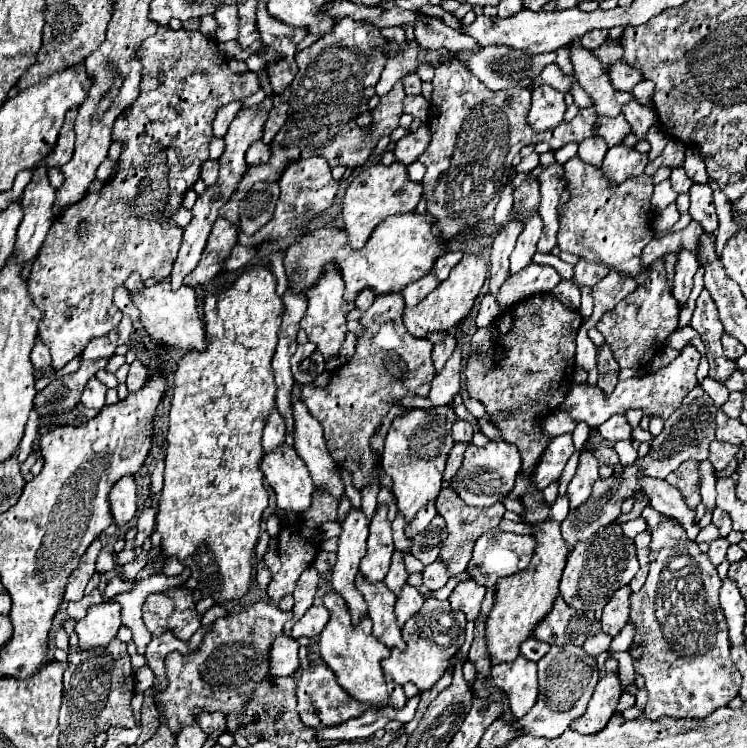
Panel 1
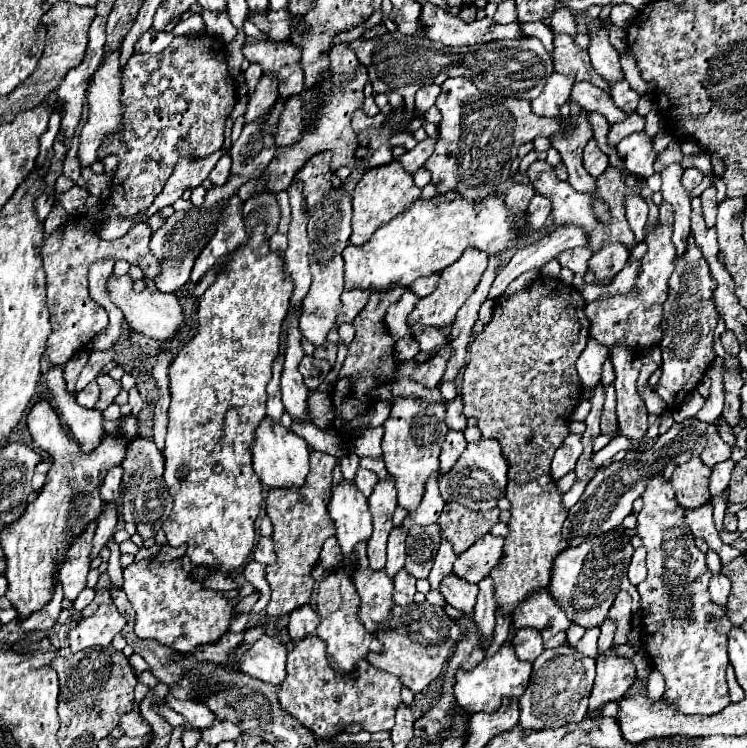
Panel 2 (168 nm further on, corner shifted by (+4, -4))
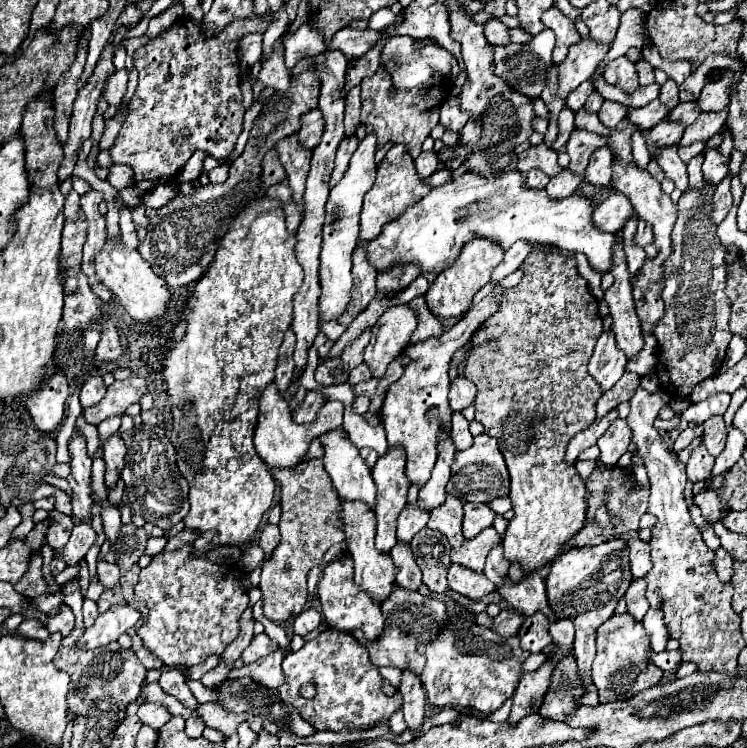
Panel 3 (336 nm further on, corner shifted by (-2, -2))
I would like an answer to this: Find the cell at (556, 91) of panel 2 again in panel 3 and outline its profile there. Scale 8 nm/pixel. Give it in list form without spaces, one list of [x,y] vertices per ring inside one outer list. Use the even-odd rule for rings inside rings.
[[[582,38],[578,44],[574,44],[566,56],[566,60],[560,64],[560,82],[556,96],[566,98],[570,90],[578,88],[584,80],[588,80],[596,66],[604,60],[606,52],[610,50],[608,44],[600,44],[596,40]]]

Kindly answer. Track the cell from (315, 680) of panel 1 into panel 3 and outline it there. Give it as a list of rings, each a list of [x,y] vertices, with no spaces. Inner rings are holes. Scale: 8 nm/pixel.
[[[324,630],[320,634],[320,638],[306,642],[298,652],[290,652],[284,662],[282,662],[282,672],[284,672],[284,684],[278,688],[282,702],[292,704],[298,708],[300,716],[310,722],[316,730],[360,730],[360,728],[370,728],[378,722],[384,722],[388,718],[392,718],[392,714],[400,708],[400,694],[396,696],[386,696],[382,692],[382,676],[378,672],[378,668],[370,662],[368,658],[368,650],[354,640],[350,634],[346,632],[338,632],[338,630]],[[306,682],[314,682],[318,688],[316,698],[312,700],[304,700],[300,696],[300,686]]]

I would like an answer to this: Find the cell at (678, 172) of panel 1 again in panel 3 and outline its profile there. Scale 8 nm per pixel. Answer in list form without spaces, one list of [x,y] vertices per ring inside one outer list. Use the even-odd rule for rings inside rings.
[[[708,148],[708,150],[704,152],[704,156],[706,156],[704,166],[702,166],[702,170],[704,170],[704,178],[708,178],[708,180],[712,180],[712,182],[718,184],[720,180],[724,180],[724,178],[728,176],[730,156],[720,154],[718,148]]]

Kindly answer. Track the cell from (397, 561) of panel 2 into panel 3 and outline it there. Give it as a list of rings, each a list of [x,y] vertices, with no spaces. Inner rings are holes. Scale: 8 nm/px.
[[[406,504],[402,514],[398,516],[398,540],[400,542],[410,542],[412,536],[422,530],[428,524],[430,512],[420,508],[418,504]]]

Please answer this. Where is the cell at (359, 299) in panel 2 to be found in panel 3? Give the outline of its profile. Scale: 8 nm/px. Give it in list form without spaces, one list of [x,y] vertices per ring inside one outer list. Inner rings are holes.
[[[356,246],[354,258],[352,258],[352,288],[350,288],[350,302],[348,302],[348,316],[350,320],[356,318],[370,300],[376,296],[376,274],[378,270],[368,262],[364,246]]]

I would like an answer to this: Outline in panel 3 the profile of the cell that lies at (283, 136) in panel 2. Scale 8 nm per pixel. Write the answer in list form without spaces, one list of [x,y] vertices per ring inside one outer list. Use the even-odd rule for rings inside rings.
[[[310,110],[308,114],[302,116],[302,128],[298,132],[300,142],[304,142],[304,146],[308,146],[310,150],[314,150],[324,134],[324,116],[320,110]]]

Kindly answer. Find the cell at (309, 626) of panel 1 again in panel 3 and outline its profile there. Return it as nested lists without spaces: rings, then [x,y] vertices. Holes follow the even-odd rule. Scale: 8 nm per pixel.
[[[308,608],[308,610],[304,610],[302,614],[296,616],[292,630],[294,630],[294,634],[298,634],[298,636],[306,636],[306,634],[310,634],[314,628],[318,628],[320,624],[322,624],[320,614],[318,614],[314,608]]]

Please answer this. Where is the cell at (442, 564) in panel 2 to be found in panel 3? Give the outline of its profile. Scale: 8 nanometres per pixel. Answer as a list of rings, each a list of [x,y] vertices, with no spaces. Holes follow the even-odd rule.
[[[446,494],[446,502],[442,506],[438,506],[436,510],[432,510],[430,514],[430,522],[428,526],[432,530],[444,532],[444,536],[448,538],[448,542],[452,546],[460,546],[460,542],[464,540],[462,536],[462,510],[464,502],[460,498],[456,498],[454,494]]]

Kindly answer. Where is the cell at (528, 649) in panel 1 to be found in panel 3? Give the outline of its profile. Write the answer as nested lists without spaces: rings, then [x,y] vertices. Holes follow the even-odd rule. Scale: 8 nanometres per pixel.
[[[542,612],[528,616],[518,632],[520,646],[528,652],[542,652],[552,642],[552,638],[548,634],[548,624],[550,622]]]

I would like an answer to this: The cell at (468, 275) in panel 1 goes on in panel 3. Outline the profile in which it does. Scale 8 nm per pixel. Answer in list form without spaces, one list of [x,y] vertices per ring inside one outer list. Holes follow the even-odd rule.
[[[488,238],[468,240],[464,244],[458,260],[450,268],[446,268],[442,274],[438,274],[438,278],[430,284],[430,288],[426,292],[426,302],[428,302],[428,308],[432,310],[432,314],[442,316],[442,318],[462,316],[470,308],[474,294],[490,282],[492,270],[502,262],[502,258],[504,258],[504,248],[498,246],[496,242],[492,242]]]

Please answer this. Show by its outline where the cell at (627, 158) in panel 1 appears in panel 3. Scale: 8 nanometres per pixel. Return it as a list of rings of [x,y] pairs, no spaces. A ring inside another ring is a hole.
[[[662,120],[660,124],[656,124],[650,130],[650,144],[648,146],[674,146],[680,142],[684,128],[686,128],[684,124]]]

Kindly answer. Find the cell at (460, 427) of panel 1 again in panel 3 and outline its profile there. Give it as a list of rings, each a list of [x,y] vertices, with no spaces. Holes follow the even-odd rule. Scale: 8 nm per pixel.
[[[458,374],[450,382],[450,396],[448,398],[450,398],[450,406],[454,412],[460,412],[466,406],[470,406],[474,402],[474,396],[476,396],[476,386],[464,374]]]

